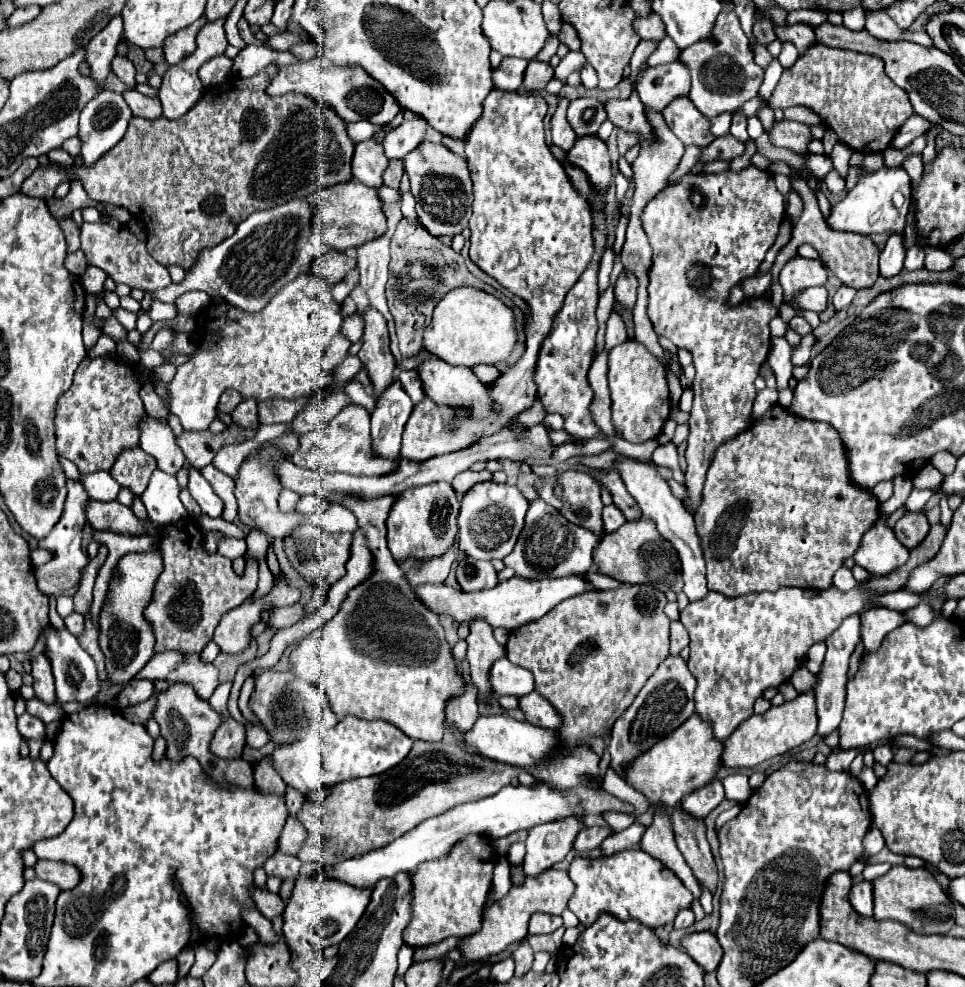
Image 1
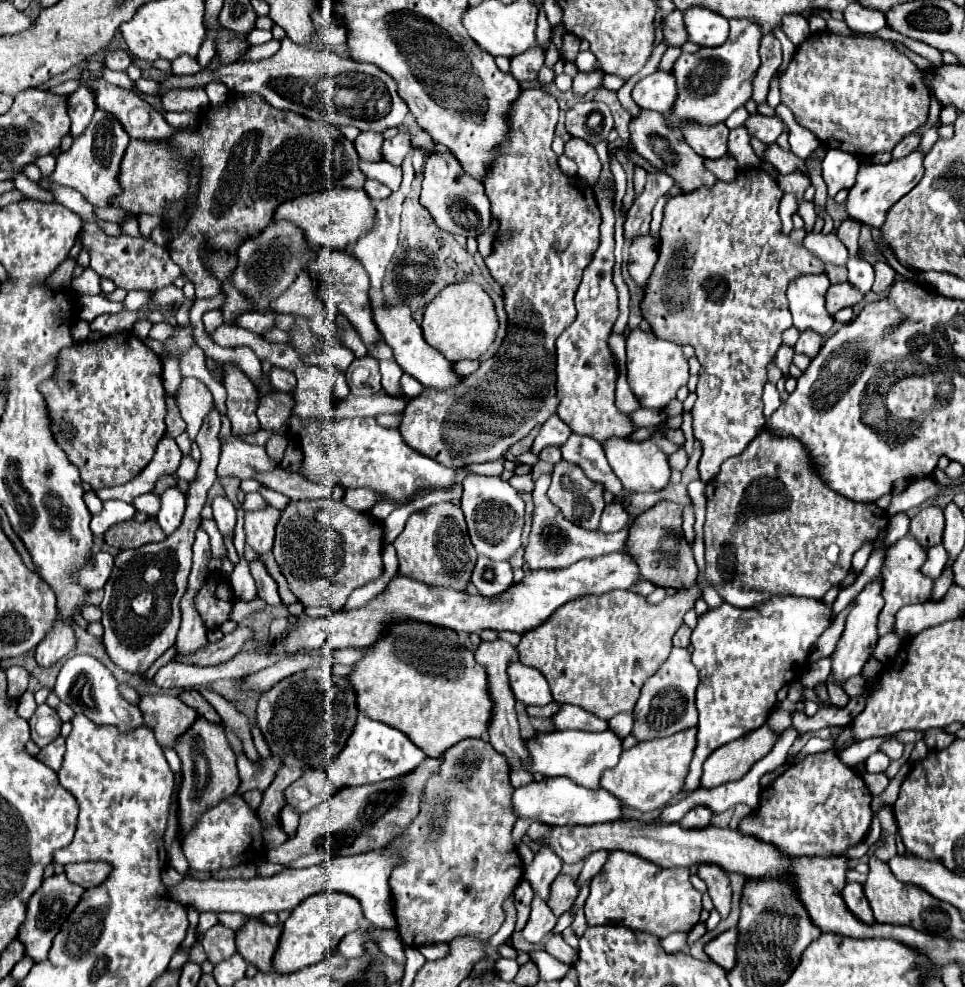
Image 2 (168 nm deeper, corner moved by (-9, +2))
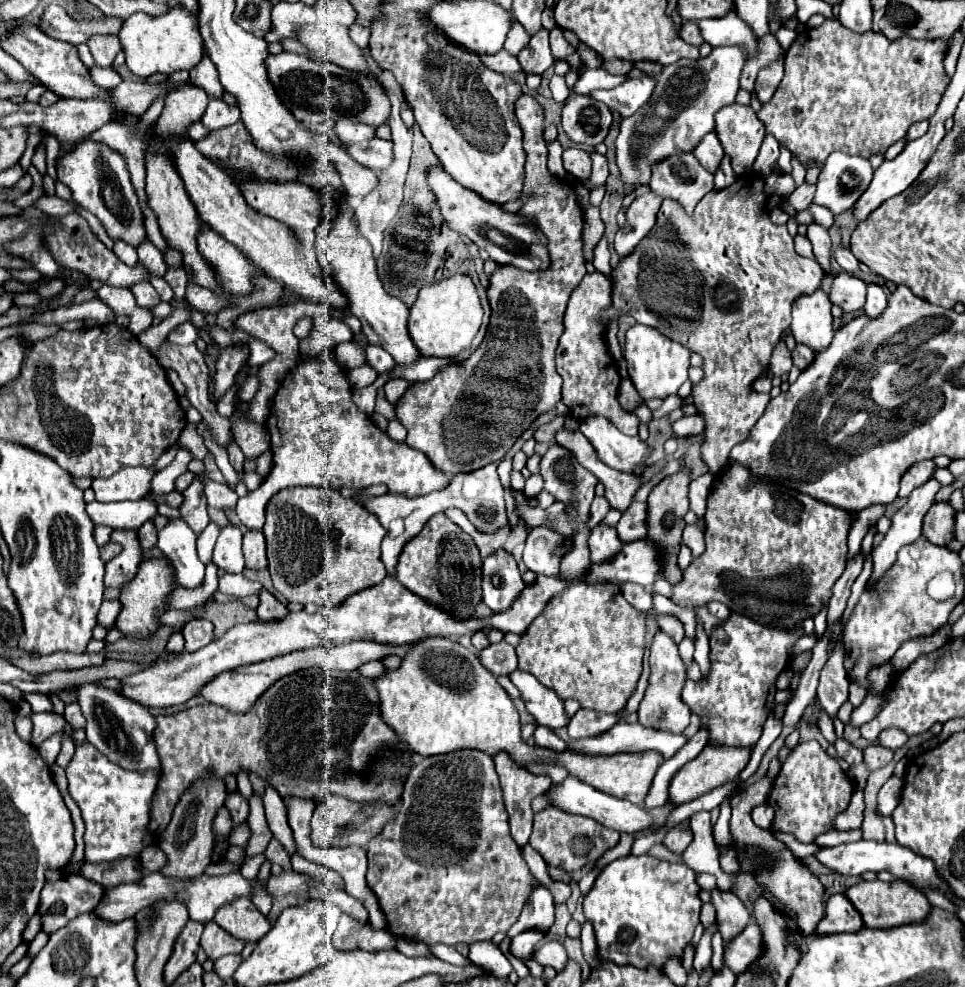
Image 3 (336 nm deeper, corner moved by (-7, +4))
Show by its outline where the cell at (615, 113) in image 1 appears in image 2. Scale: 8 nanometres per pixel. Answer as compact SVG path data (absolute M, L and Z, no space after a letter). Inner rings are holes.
M642 110L636 118L630 120L630 140L634 144L634 150L644 156L646 160L650 160L656 168L664 170L666 174L670 174L676 184L684 190L684 192L694 192L700 186L712 186L716 182L716 176L704 168L702 156L698 156L684 140L682 132L676 130L676 126L668 126L666 124L666 116L660 112L652 112L652 110Z

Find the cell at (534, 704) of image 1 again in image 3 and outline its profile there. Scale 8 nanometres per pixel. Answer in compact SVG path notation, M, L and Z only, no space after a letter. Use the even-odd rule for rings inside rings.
M580 708L570 718L568 734L570 734L570 740L592 738L592 736L600 736L602 732L608 732L616 722L618 722L618 716L614 716L614 714L604 714L604 712Z

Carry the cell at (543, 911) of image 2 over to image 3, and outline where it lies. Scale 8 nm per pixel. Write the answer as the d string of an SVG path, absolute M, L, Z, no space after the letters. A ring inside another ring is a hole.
M528 930L526 934L522 932L510 940L510 954L522 962L528 962L542 938L544 938L544 934L538 930Z

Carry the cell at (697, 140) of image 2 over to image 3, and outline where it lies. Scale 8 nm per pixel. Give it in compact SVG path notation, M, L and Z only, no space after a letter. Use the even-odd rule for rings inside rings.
M714 132L706 134L702 138L702 142L698 144L698 148L694 150L694 156L698 158L698 162L708 170L708 172L716 172L722 158L724 158L724 152L722 152L722 146L720 146L720 140L718 136L714 136Z

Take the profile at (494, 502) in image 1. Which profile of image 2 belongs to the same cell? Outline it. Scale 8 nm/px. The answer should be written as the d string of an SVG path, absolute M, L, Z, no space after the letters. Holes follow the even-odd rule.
M470 474L464 478L462 486L464 486L462 510L476 552L492 560L510 560L510 556L522 546L522 530L526 516L522 496L506 480L498 476Z

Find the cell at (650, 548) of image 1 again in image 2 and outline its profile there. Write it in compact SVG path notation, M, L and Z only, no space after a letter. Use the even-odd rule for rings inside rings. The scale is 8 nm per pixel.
M658 502L656 506L652 506L652 510L646 510L644 514L640 514L632 520L630 530L628 530L628 538L626 538L626 554L632 554L632 560L640 568L640 576L644 580L656 584L656 586L662 586L662 588L690 588L690 586L696 584L698 568L694 564L692 546L684 538L682 506L678 506L674 502Z

